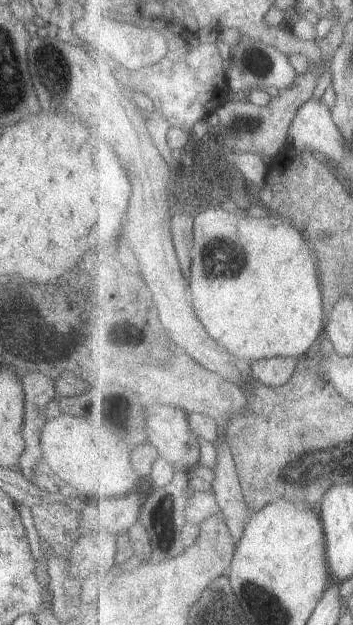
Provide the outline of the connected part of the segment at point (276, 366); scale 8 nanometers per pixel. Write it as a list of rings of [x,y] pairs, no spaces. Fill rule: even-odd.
[[[280,356],[255,361],[248,367],[252,370],[254,377],[258,378],[262,383],[279,388],[285,386],[292,379],[300,361],[300,358]]]

